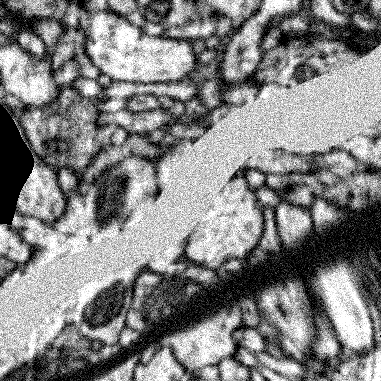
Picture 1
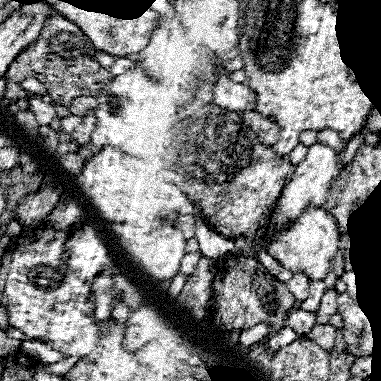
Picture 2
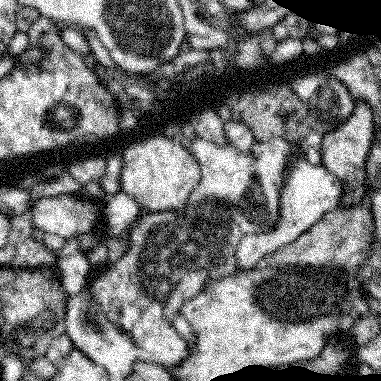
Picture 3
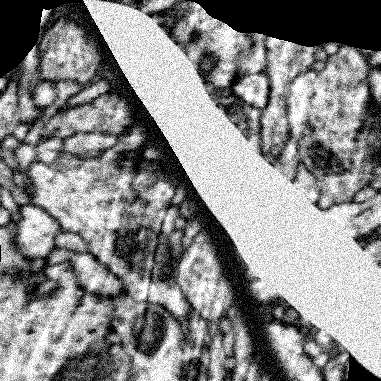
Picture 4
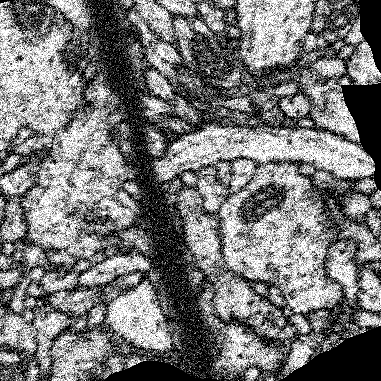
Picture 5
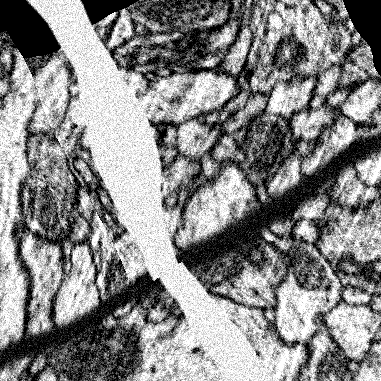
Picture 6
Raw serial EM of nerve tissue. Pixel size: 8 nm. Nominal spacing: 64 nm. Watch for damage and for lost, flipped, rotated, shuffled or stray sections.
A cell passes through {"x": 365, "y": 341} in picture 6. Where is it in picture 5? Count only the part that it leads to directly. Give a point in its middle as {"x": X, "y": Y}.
{"x": 79, "y": 203}

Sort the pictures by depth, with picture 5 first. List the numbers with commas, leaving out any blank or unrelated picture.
5, 4, 1, 2, 3, 6

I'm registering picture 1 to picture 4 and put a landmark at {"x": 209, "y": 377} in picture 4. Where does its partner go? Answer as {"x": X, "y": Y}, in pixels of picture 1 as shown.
{"x": 101, "y": 173}

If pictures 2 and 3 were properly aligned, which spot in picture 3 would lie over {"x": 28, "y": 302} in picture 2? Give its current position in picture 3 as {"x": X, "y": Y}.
{"x": 35, "y": 98}

